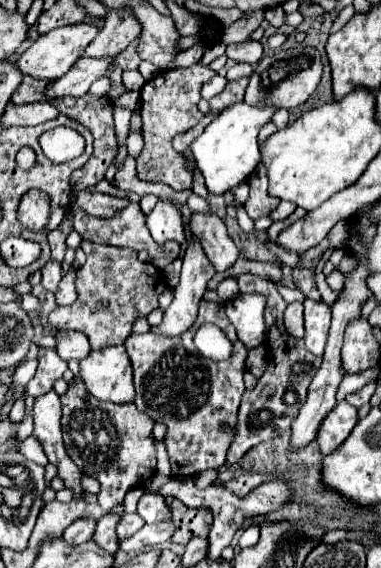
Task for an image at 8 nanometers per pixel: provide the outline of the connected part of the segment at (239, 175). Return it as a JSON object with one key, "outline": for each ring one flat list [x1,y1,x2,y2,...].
{"outline":[[236,103,228,107,218,119,214,119,210,127,192,141,190,153,196,161,196,167,204,175,204,183,210,195,222,195,224,191,250,177,250,173,260,163,258,131,272,119,272,113,272,107,250,107,246,103]]}

